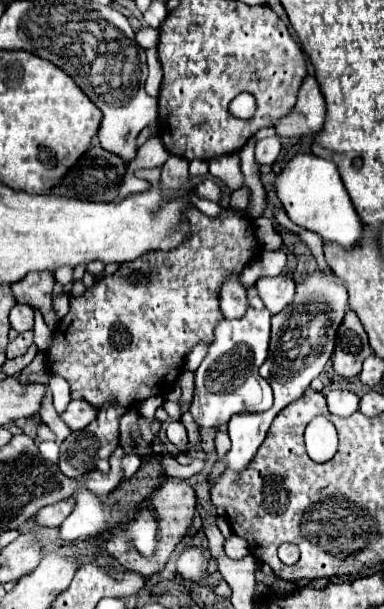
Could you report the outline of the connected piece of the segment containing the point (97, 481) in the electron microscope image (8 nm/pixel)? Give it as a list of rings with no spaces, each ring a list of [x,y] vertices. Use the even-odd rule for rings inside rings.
[[[119,445],[119,449],[115,449],[113,459],[109,459],[109,473],[101,473],[99,469],[93,469],[91,473],[85,473],[81,477],[81,487],[89,487],[89,491],[93,491],[99,499],[107,497],[123,479],[123,469],[121,469],[121,459],[127,455],[127,451]]]

